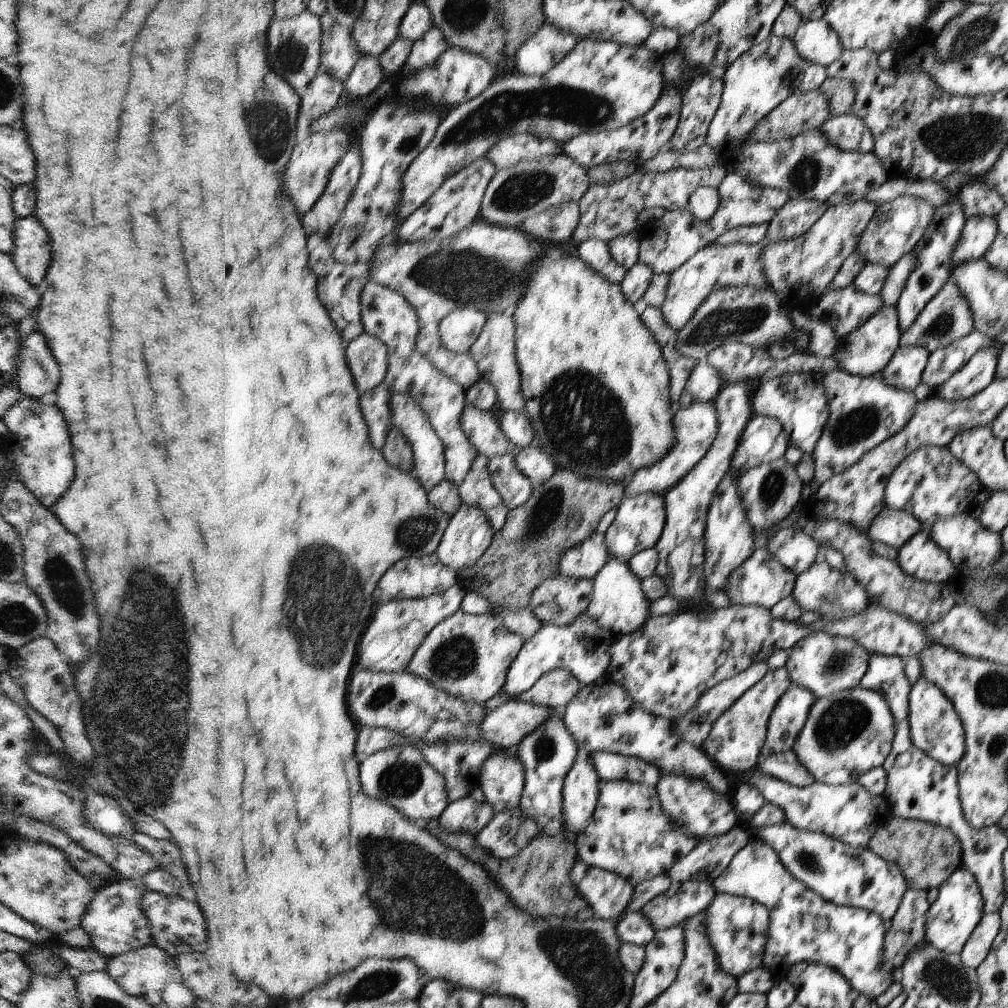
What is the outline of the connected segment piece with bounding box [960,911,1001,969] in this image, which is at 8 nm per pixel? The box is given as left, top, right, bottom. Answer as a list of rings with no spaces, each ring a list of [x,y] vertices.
[[[1000,911],[983,914],[983,920],[979,922],[978,928],[971,934],[970,940],[963,946],[962,960],[968,967],[977,969],[992,948],[992,942],[996,940],[1001,929]]]

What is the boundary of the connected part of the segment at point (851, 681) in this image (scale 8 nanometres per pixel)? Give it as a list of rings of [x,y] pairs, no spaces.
[[[812,632],[792,646],[785,667],[792,683],[807,687],[818,700],[858,687],[870,668],[870,658],[871,652],[854,638]]]

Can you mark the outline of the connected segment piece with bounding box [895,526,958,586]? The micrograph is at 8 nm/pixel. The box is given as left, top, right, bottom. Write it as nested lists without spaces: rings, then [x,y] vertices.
[[[924,526],[906,545],[900,547],[895,561],[912,578],[936,586],[949,583],[958,569],[948,552],[935,542],[930,526]]]

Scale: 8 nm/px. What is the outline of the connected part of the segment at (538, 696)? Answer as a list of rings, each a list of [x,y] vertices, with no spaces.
[[[556,668],[540,677],[519,699],[538,703],[540,706],[550,706],[558,712],[563,712],[581,688],[579,679],[570,670]]]

